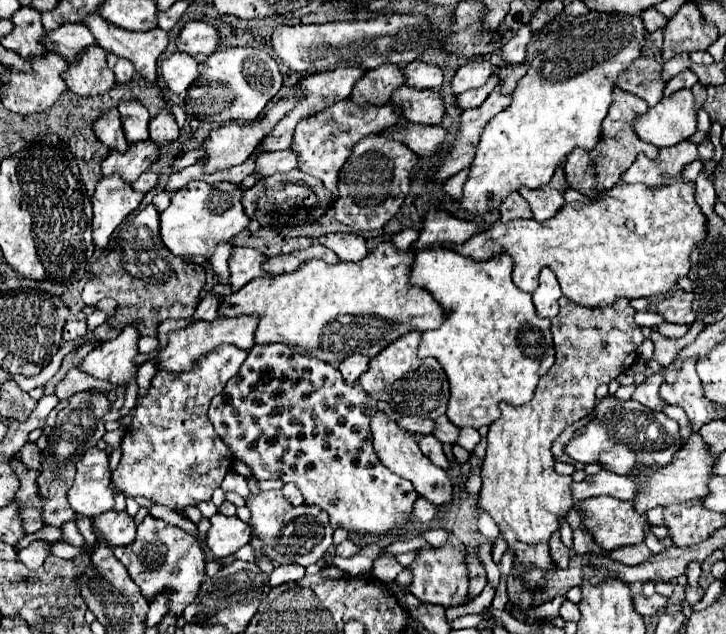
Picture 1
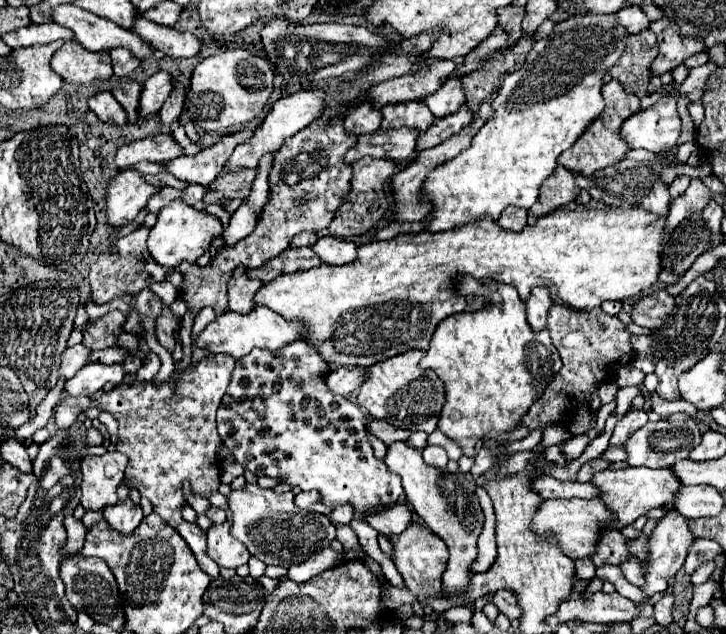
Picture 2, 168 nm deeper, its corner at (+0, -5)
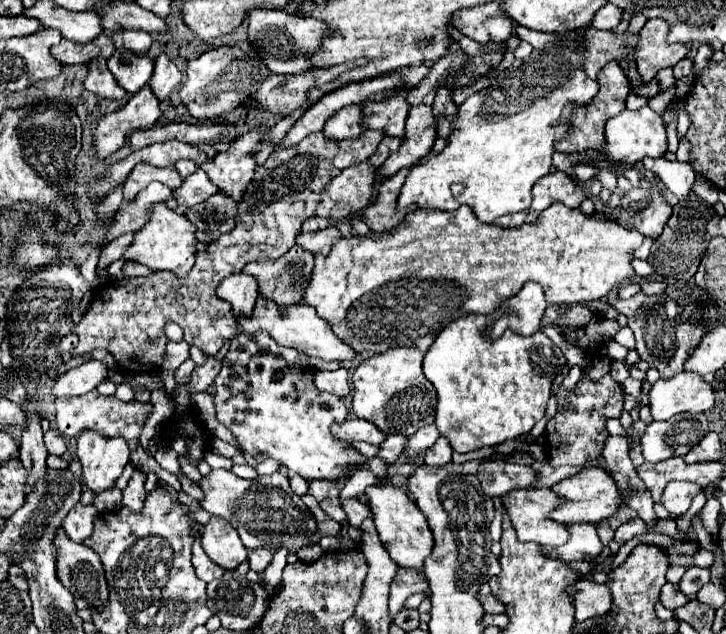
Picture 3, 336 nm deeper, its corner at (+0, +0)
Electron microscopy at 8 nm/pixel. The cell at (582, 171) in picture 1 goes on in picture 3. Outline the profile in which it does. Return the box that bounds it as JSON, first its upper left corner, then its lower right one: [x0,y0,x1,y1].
[555,60,631,152]

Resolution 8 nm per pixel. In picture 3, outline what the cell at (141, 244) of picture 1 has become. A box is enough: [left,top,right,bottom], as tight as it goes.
[159,342,189,396]

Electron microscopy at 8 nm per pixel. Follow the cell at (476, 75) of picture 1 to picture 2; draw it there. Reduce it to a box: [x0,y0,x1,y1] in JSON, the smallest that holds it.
[425,79,467,117]

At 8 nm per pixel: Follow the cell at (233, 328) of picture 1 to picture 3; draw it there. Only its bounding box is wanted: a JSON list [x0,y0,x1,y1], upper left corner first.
[239,298,357,362]

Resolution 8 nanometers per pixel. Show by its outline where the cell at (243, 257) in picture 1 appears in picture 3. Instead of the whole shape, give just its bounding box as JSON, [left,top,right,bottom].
[217,272,259,318]

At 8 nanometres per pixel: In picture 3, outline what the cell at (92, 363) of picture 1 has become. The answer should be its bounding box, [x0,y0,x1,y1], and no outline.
[53,360,107,398]

